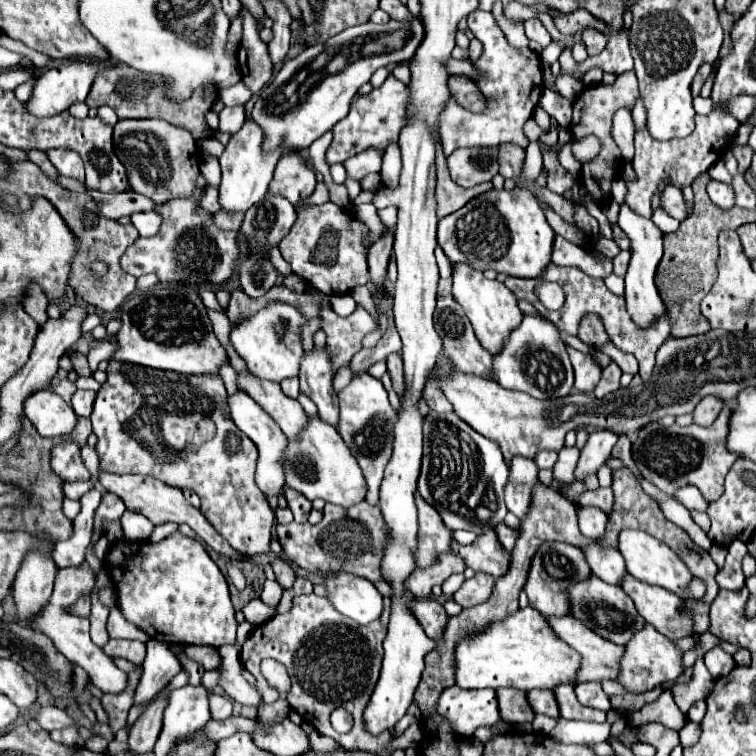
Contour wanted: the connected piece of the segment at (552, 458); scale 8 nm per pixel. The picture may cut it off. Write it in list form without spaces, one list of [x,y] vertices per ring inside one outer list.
[[[542,450],[542,452],[536,454],[534,462],[536,462],[540,468],[552,468],[552,466],[556,464],[556,458],[558,458],[556,452],[552,452],[552,450]]]

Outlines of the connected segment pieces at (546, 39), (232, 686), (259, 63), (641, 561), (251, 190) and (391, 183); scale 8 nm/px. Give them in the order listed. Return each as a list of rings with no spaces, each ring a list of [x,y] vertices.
[[[534,18],[534,20],[526,20],[526,22],[524,22],[524,28],[526,28],[528,40],[538,42],[542,48],[546,48],[546,46],[552,42],[548,30],[544,28],[544,24],[542,24],[540,20],[536,20],[536,18]]]
[[[248,621],[242,622],[237,629],[238,638],[236,644],[226,644],[224,646],[224,658],[222,658],[222,666],[220,666],[218,686],[232,700],[236,700],[240,704],[258,706],[262,698],[256,692],[256,688],[252,684],[248,684],[248,680],[242,676],[242,662],[240,662],[242,643],[250,635],[252,628],[254,628],[253,624]]]
[[[242,6],[242,42],[238,50],[242,80],[252,92],[258,92],[272,76],[272,62],[266,44],[258,36],[258,24],[252,14]]]
[[[622,530],[618,550],[626,560],[628,574],[632,574],[634,578],[638,578],[638,580],[642,580],[646,584],[662,586],[662,588],[678,594],[680,598],[688,598],[686,596],[686,586],[692,580],[692,574],[688,572],[686,564],[662,540],[650,536],[646,532],[642,532],[642,530]]]
[[[246,120],[244,126],[232,134],[230,142],[226,144],[224,154],[220,156],[220,166],[222,166],[222,184],[220,184],[220,208],[230,214],[244,214],[250,206],[260,202],[268,190],[270,178],[274,174],[274,166],[280,158],[278,150],[274,154],[264,154],[262,152],[262,140],[264,134],[260,126],[254,120]]]
[[[392,142],[388,148],[386,148],[386,154],[384,154],[384,162],[382,162],[382,170],[380,170],[380,176],[382,180],[386,180],[388,188],[394,188],[398,184],[398,176],[400,176],[400,148],[396,142]]]

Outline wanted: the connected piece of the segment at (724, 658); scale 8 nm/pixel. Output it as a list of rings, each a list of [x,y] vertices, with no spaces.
[[[716,644],[712,650],[708,650],[708,652],[704,654],[704,662],[706,662],[706,668],[710,670],[710,674],[712,674],[714,678],[726,676],[726,674],[736,666],[732,654],[724,652],[720,644]]]

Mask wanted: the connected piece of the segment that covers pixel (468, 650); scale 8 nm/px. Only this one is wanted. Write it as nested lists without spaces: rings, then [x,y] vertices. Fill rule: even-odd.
[[[520,608],[514,614],[490,622],[480,632],[464,636],[456,644],[456,686],[474,688],[500,688],[510,686],[518,690],[554,688],[562,682],[574,682],[578,654],[562,640],[558,640],[542,614],[534,608]]]

